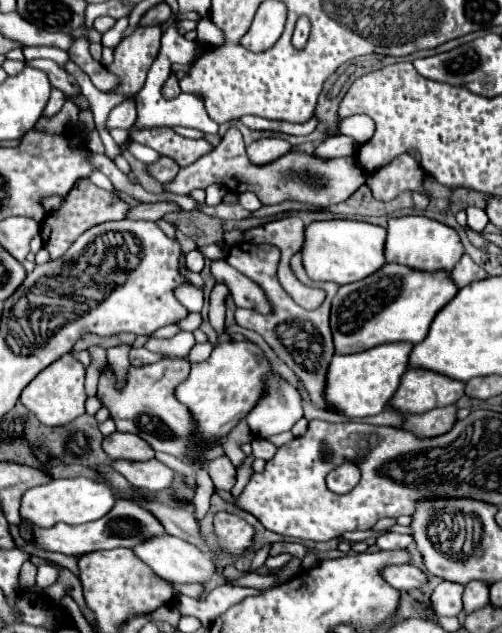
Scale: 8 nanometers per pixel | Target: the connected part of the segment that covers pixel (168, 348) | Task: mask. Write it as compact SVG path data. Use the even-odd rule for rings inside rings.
M180 332L176 334L174 338L170 340L156 340L156 338L150 338L146 342L146 346L152 350L152 352L162 352L166 354L168 358L186 358L188 356L188 350L194 346L194 334L192 332Z

